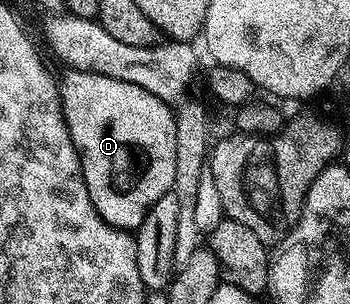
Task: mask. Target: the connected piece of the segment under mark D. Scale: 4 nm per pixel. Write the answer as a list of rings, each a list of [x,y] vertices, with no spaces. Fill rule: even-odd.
[[[67,70],[64,73],[63,80],[61,76],[57,84],[59,101],[63,107],[63,121],[67,124],[67,130],[71,135],[73,146],[79,151],[79,168],[83,172],[83,181],[89,192],[89,198],[93,202],[97,214],[109,226],[120,230],[138,230],[145,218],[147,209],[153,207],[166,192],[172,191],[174,186],[174,171],[177,161],[176,113],[173,111],[172,105],[165,103],[164,100],[157,98],[153,94],[149,94],[149,90],[145,90],[141,86],[133,86],[133,82],[121,82],[117,78],[109,78],[92,72]]]

